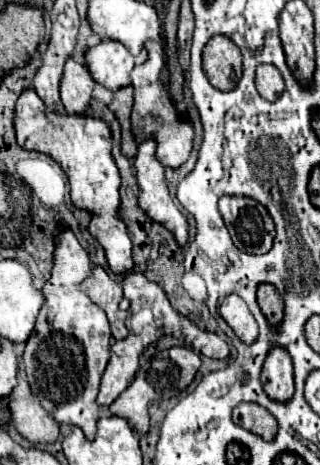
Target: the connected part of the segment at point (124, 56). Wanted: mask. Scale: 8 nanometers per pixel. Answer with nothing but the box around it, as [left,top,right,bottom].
[85,40,139,90]

